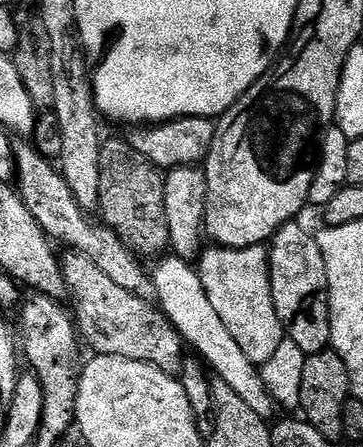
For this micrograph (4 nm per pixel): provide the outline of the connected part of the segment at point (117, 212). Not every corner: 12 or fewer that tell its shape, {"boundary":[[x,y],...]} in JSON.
{"boundary":[[101,142],[99,218],[140,257],[169,250],[165,172]]}

